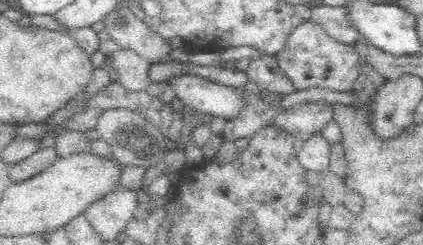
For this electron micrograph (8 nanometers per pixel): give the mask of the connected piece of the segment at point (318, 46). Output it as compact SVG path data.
M312 20L296 27L275 57L279 67L294 84L297 91L306 89L328 89L335 92L348 92L361 74L356 51L352 45L342 44L328 36L322 27Z

